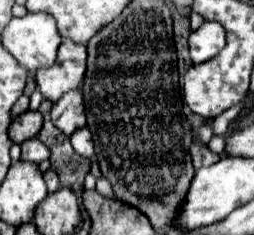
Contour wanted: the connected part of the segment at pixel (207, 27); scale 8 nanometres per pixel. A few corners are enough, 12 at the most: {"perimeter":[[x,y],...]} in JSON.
{"perimeter":[[204,22],[190,34],[192,64],[218,56],[226,44],[218,22]]}

